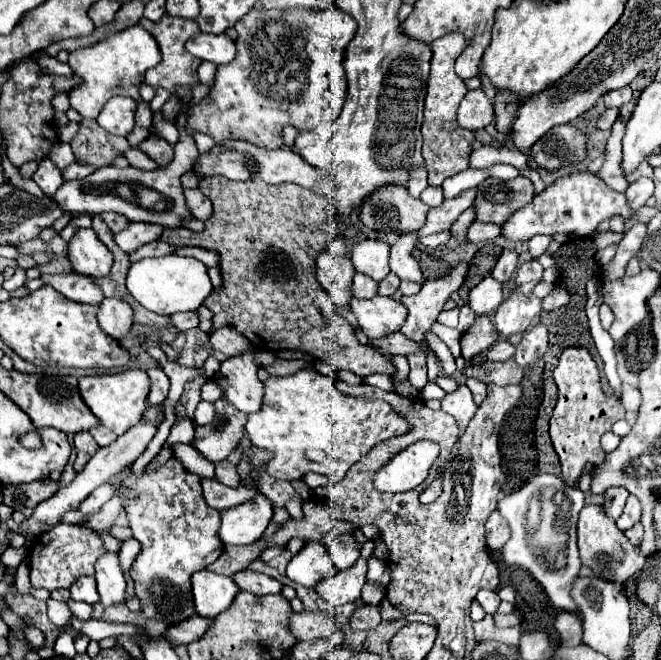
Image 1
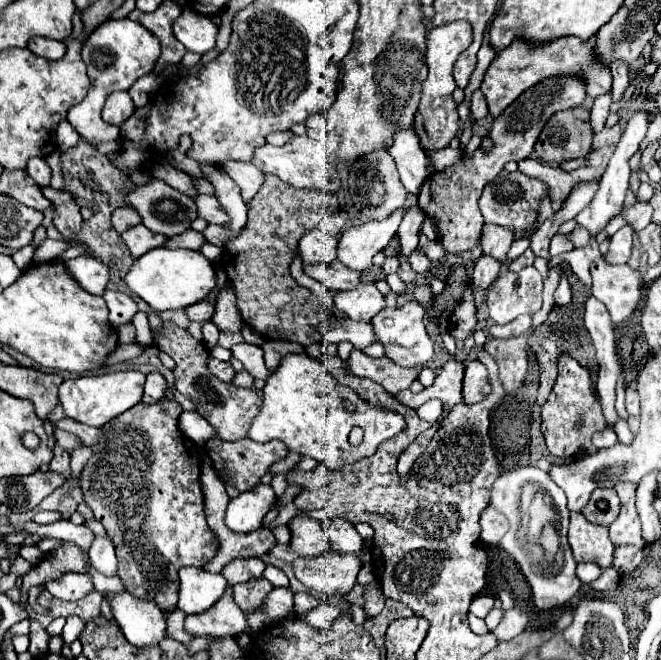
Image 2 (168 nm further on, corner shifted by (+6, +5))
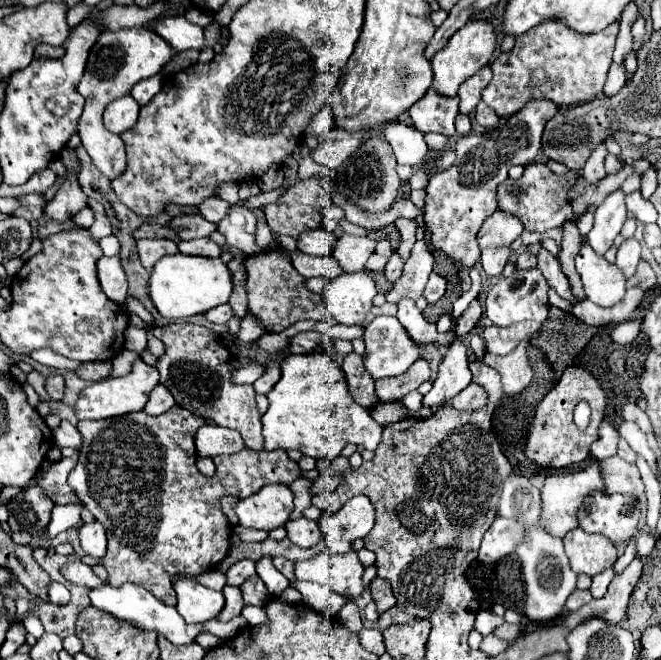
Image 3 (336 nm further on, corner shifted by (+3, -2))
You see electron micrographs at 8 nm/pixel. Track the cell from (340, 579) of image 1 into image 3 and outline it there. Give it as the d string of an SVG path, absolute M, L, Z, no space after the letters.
M329 550L317 554L311 560L295 562L297 580L317 582L329 590L345 596L347 600L357 598L363 592L363 566L355 552L329 554Z

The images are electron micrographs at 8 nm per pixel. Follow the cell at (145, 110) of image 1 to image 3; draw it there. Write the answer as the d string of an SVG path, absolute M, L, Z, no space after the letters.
M155 74L155 76L139 82L139 84L133 88L131 96L139 102L139 106L145 106L145 104L161 90L161 86L163 86L163 76L161 76L161 74Z

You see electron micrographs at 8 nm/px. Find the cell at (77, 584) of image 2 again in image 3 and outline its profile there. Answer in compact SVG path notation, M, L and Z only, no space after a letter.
M51 582L49 598L51 598L53 604L67 604L69 602L69 590L59 582Z

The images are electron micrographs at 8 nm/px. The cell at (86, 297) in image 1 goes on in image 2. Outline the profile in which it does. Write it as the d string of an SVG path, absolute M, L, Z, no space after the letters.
M76 257L76 259L68 259L64 265L66 265L66 271L70 273L70 277L84 291L88 291L92 295L102 295L106 283L108 283L108 271L106 271L106 267L102 267L102 263L98 259Z

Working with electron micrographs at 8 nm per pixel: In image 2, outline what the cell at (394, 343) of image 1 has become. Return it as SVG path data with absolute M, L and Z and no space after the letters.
M342 319L342 321L322 325L320 331L326 341L340 343L340 341L348 339L348 341L352 341L352 345L356 349L366 349L368 345L378 341L372 323L360 323L360 321L352 321L352 319Z

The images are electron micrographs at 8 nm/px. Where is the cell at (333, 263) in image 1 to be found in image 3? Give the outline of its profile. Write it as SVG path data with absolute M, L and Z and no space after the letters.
M315 228L315 230L305 230L299 238L297 238L297 248L305 254L311 256L329 256L333 250L333 242L335 242L335 234L325 230L325 228Z

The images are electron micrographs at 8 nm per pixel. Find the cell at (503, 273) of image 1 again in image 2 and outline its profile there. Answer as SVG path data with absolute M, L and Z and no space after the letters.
M484 225L482 229L482 249L486 255L494 257L496 261L504 263L506 261L506 253L510 249L514 241L514 233L508 227L500 227L500 225Z

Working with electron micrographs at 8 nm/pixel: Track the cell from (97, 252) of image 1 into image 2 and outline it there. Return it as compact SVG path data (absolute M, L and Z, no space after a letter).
M40 187L44 197L48 197L52 201L52 205L56 207L56 215L54 215L54 227L62 233L64 241L70 243L70 247L82 247L84 255L88 257L96 257L94 249L80 239L80 229L82 229L82 215L80 215L80 207L74 203L74 199L70 197L70 193L66 191L56 191L52 187Z

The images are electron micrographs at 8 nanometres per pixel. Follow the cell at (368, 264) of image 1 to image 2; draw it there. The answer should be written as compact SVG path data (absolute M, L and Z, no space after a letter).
M400 208L394 211L384 221L368 221L358 227L348 227L338 243L338 259L350 269L358 269L358 271L370 269L372 257L378 251L382 251L396 235L398 225L407 209Z

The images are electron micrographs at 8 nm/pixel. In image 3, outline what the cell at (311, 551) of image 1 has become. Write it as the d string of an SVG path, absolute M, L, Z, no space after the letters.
M305 516L297 518L297 520L289 520L285 524L285 530L287 530L287 538L301 548L311 548L321 540L321 530L319 530L317 522L309 520Z

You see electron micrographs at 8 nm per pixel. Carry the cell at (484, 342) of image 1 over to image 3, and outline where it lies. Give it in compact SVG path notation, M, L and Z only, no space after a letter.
M473 300L473 302L469 304L469 308L467 308L467 310L461 314L461 318L457 320L455 334L457 334L459 338L461 338L461 336L465 336L465 334L469 334L469 332L477 326L477 322L479 322L481 314L483 314L483 308L481 308L479 300Z

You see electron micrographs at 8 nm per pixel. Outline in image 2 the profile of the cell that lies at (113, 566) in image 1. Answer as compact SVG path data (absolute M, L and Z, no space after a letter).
M96 537L92 547L88 549L88 557L90 557L90 565L106 575L106 577L114 577L118 571L118 561L114 555L114 545L110 539L106 537Z

